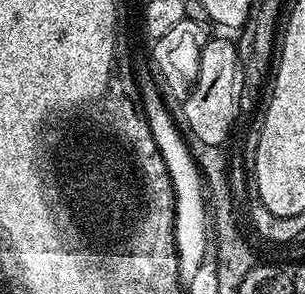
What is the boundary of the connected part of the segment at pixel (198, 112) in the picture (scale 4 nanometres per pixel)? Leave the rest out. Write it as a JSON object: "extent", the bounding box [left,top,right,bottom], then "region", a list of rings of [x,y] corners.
{"extent":[181,37,240,146],"region":[[[207,37],[204,44],[204,52],[200,56],[200,76],[196,76],[196,84],[190,89],[190,95],[181,103],[182,114],[190,125],[190,134],[194,138],[201,136],[206,138],[206,146],[209,142],[218,142],[222,134],[226,134],[230,127],[232,116],[238,115],[234,111],[237,98],[234,97],[236,80],[240,75],[238,69],[238,48],[233,41],[226,38]]]}

